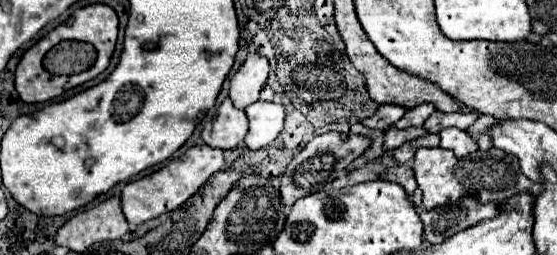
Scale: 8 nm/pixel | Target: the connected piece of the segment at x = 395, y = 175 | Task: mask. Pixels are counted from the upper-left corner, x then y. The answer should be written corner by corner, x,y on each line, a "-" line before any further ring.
397,165
397,167
391,167
391,169
387,169
387,171
381,175
381,179
399,183
399,185
407,191
407,195
411,195
411,193
417,189
417,181
415,181
413,169
411,169
409,165

